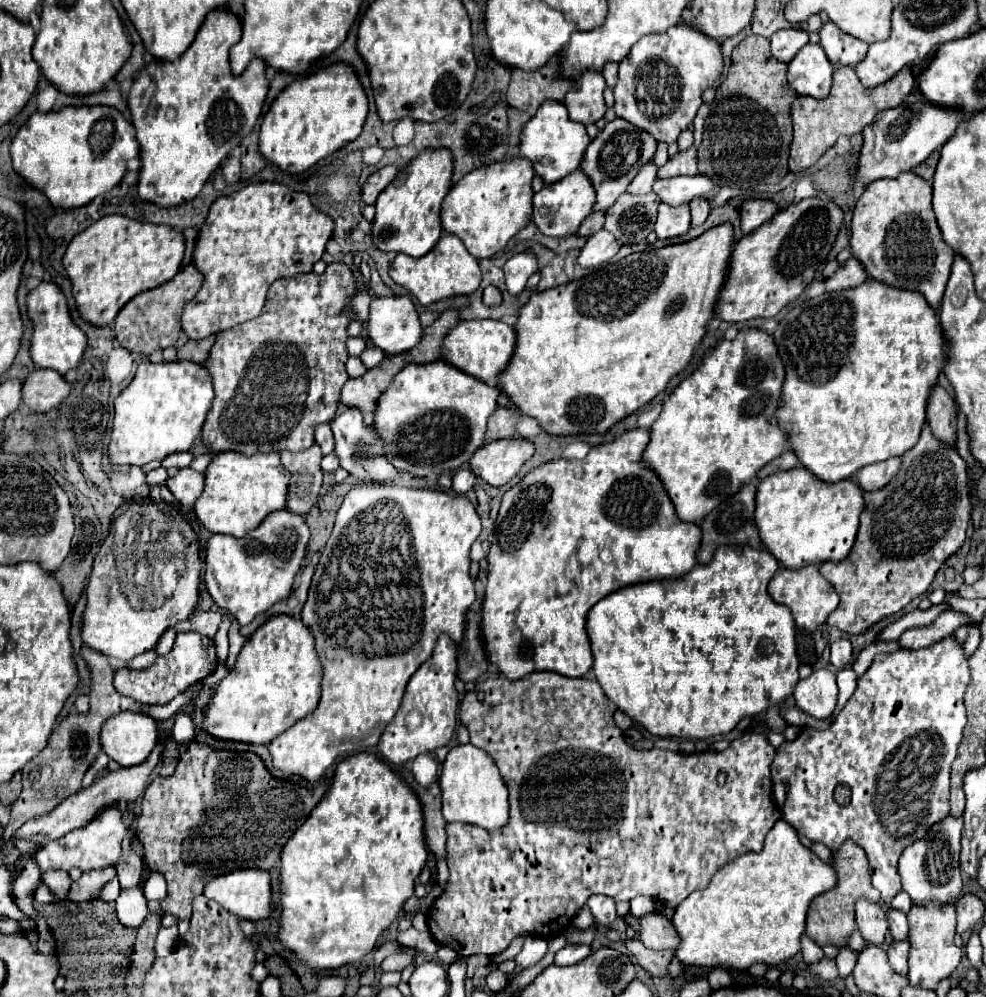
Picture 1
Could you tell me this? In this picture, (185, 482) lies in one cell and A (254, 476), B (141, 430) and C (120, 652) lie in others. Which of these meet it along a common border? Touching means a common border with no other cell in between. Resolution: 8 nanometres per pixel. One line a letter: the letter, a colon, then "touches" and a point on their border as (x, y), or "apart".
A: touches (201, 491)
B: apart
C: touches (182, 510)

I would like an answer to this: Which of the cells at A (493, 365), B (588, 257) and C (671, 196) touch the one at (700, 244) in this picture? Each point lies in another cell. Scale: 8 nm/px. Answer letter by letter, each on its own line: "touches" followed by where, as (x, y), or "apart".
A: touches (512, 354)
B: touches (599, 265)
C: apart

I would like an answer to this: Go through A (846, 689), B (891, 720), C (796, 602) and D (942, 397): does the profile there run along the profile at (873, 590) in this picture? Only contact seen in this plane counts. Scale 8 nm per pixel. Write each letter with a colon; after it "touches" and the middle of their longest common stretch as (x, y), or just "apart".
A: apart
B: apart
C: touches (834, 589)
D: touches (936, 437)

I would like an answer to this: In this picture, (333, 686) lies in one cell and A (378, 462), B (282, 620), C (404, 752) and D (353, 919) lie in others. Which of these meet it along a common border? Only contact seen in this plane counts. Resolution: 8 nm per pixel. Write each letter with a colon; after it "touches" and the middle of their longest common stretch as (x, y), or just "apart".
A: touches (375, 483)
B: touches (321, 679)
C: touches (410, 678)
D: touches (363, 749)

